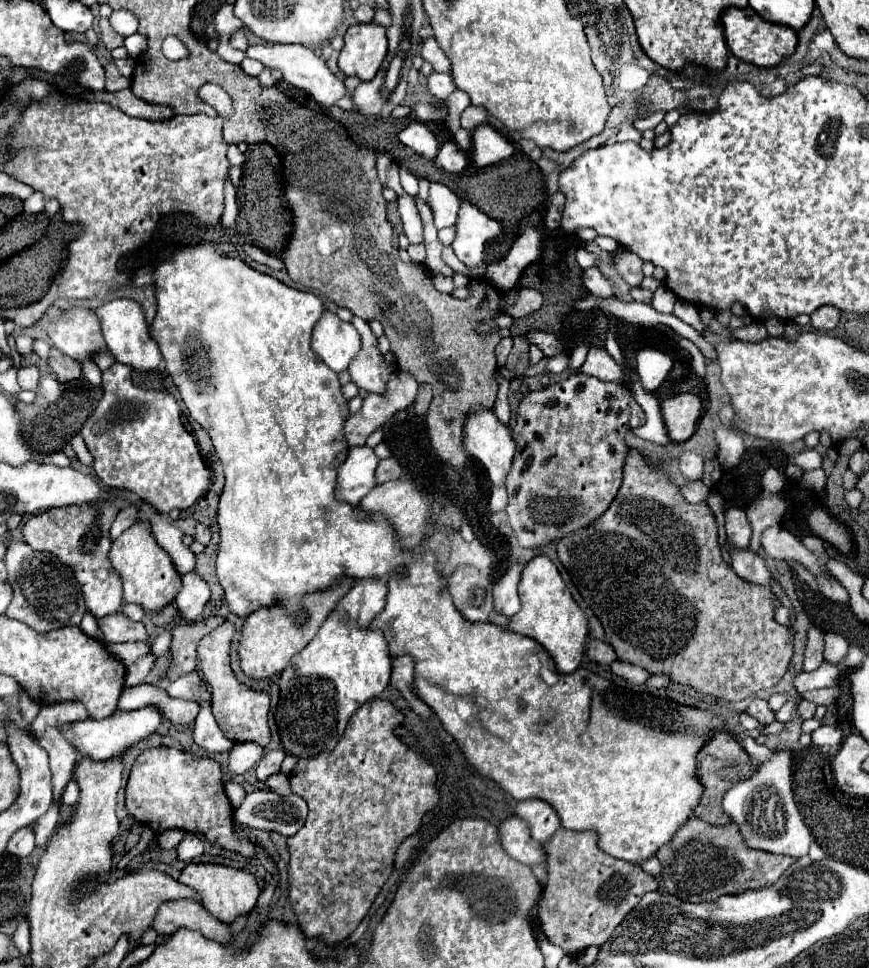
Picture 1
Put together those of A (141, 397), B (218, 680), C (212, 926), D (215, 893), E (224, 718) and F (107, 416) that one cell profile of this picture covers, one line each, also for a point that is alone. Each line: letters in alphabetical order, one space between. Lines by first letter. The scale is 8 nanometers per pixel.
A F
B E
C
D

